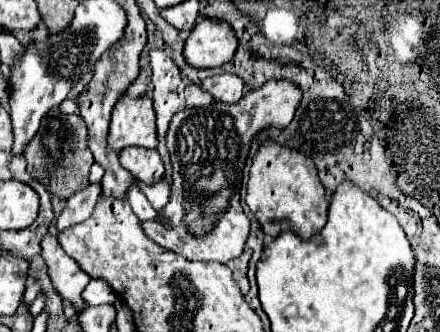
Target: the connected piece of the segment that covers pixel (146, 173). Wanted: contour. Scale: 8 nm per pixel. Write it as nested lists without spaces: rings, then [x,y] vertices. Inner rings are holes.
[[[126,148],[120,154],[120,164],[144,184],[156,184],[164,178],[164,164],[158,150]]]

